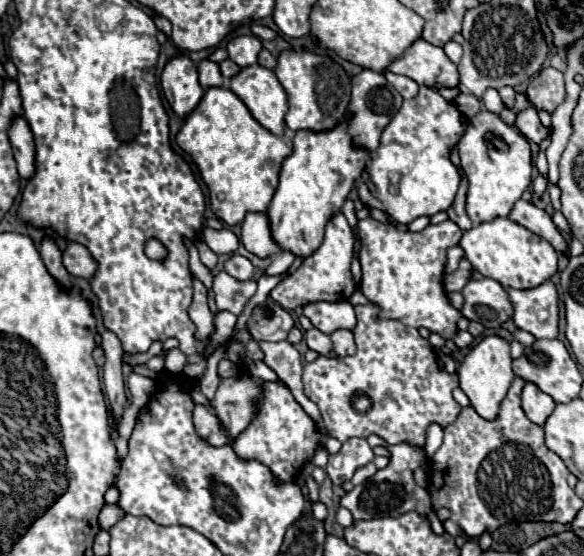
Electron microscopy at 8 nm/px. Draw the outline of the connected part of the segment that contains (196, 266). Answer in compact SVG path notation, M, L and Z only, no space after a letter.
M186 240L186 246L188 246L188 250L190 250L190 270L192 270L192 274L208 289L208 298L210 298L208 305L211 312L216 314L217 308L214 300L214 292L212 292L212 280L214 280L214 276L212 276L212 272L200 262L200 256L198 256L198 250L196 250L194 242Z

